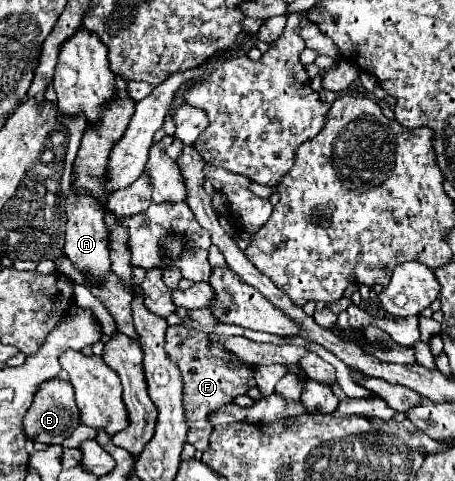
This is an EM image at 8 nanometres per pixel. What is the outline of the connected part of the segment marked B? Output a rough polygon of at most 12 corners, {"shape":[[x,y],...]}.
{"shape":[[72,384],[40,386],[24,416],[34,442],[62,444],[80,412]]}

